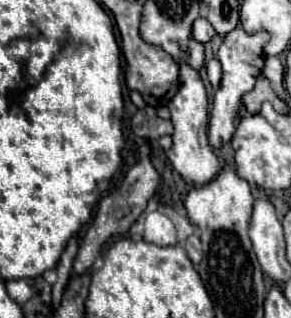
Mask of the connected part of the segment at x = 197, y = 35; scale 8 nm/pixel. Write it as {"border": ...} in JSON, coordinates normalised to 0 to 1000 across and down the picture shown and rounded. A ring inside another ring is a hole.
{"border":[[[680,50],[680,57],[667,63],[667,75],[660,75],[660,119],[680,126],[680,132],[701,132],[701,138],[735,119],[729,82],[715,75],[708,50]]]}

